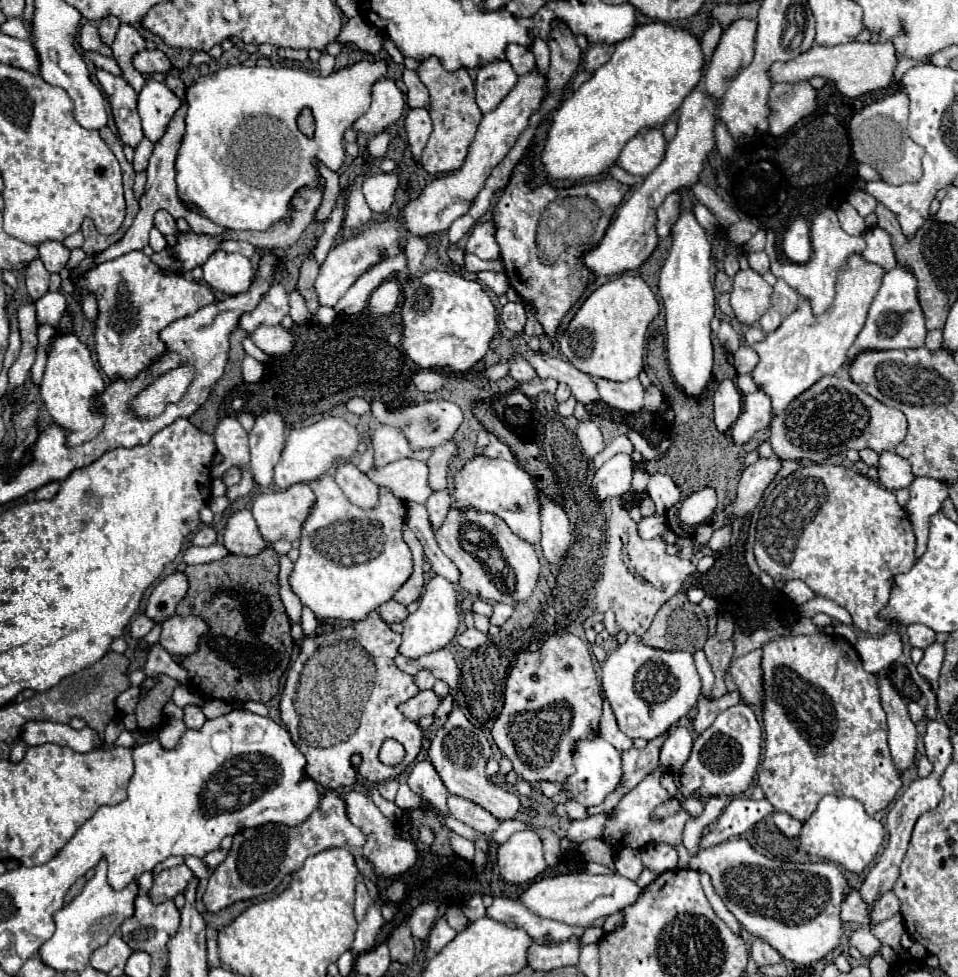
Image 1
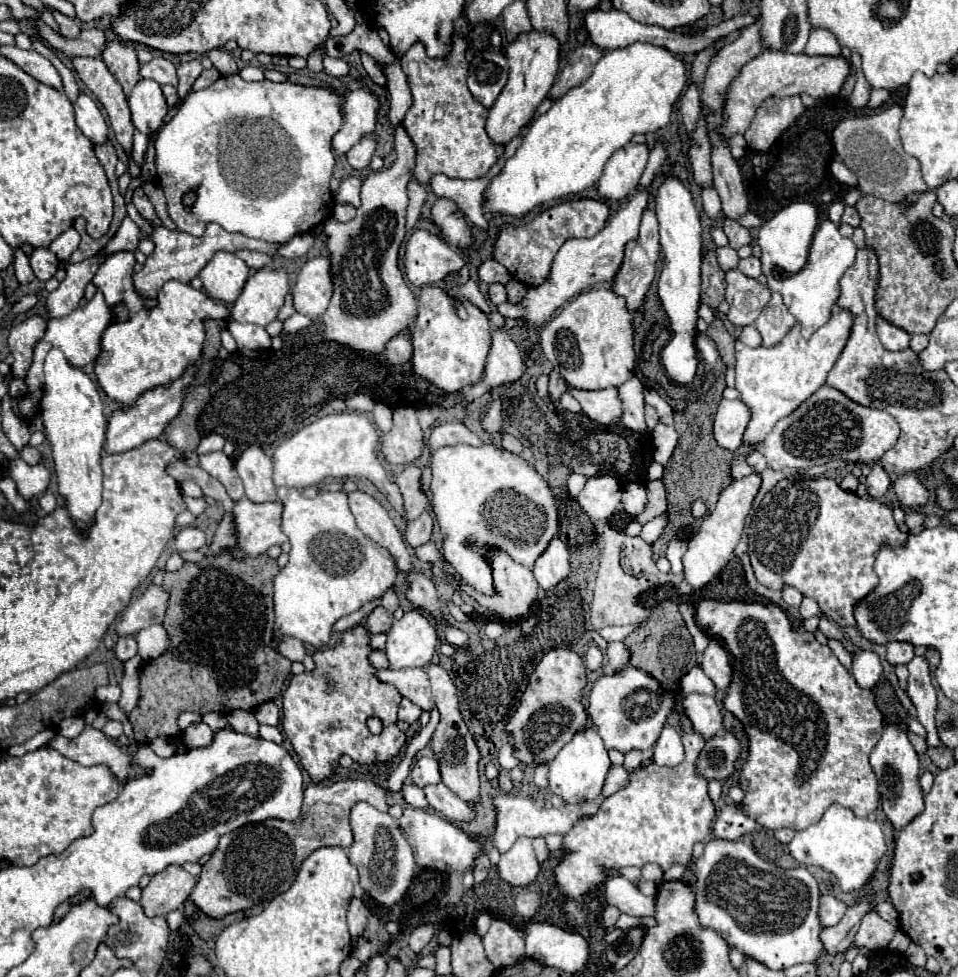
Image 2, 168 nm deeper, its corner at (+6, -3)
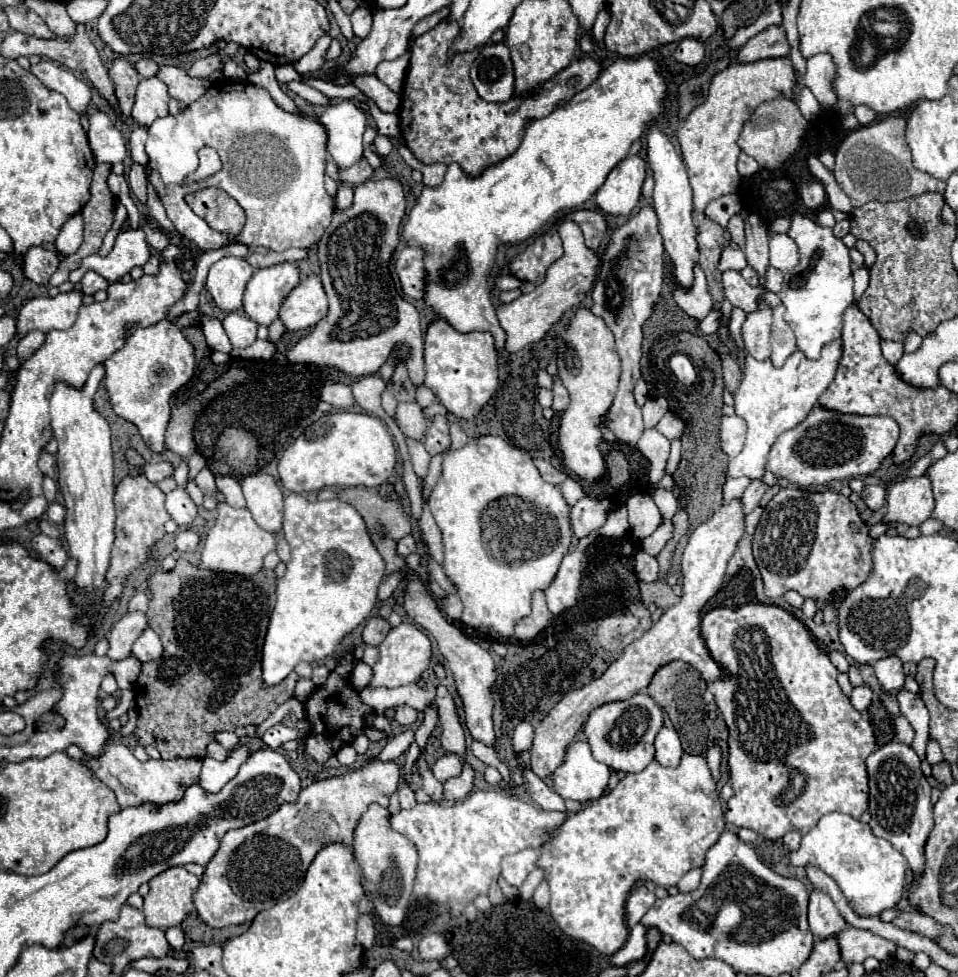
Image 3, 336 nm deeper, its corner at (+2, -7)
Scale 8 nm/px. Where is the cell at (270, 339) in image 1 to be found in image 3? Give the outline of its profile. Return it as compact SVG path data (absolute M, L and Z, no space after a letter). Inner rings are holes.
M230 313L224 317L224 331L230 337L230 343L238 349L246 349L256 341L256 331L258 325L254 321L250 321L248 317L240 315L240 313Z

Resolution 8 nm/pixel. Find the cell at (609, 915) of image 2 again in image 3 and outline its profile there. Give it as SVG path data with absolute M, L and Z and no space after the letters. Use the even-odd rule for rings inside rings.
M644 885L636 887L626 901L626 923L628 923L628 927L634 927L640 921L640 917L650 909L650 905L654 901L656 901L654 893L650 893Z

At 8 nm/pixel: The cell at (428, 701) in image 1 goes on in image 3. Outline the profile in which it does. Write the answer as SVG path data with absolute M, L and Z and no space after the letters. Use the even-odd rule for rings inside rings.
M408 705L396 707L396 717L394 717L396 723L400 723L404 727L410 727L416 719L418 719L418 711L414 707L408 707Z

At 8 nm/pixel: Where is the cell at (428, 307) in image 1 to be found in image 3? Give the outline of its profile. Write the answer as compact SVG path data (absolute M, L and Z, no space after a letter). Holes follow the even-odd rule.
M446 319L430 323L424 337L424 385L438 395L438 401L454 415L472 419L498 387L498 353L488 331L460 333Z

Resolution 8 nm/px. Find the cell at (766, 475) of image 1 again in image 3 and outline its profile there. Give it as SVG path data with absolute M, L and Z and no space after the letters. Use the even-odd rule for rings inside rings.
M732 499L730 503L722 503L722 507L708 519L708 529L696 529L696 533L692 535L692 545L686 545L686 551L682 555L682 601L666 609L660 621L652 625L652 629L646 631L640 639L626 645L622 655L604 671L602 677L590 681L584 687L568 691L560 699L560 703L554 705L550 715L536 727L534 745L530 747L530 759L532 759L532 771L540 779L546 779L562 763L566 747L572 743L574 735L584 725L592 709L608 701L630 699L650 683L654 671L662 663L668 663L672 659L682 659L694 665L706 681L714 681L722 675L720 665L710 657L704 639L700 635L700 611L706 605L706 601L714 597L722 587L726 565L730 557L736 553L738 543L744 535L744 527L746 527L744 519L746 515L744 515L742 499Z

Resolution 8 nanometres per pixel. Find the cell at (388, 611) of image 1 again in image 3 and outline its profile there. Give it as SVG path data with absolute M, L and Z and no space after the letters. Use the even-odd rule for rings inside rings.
M372 617L372 619L366 623L364 633L362 633L364 643L366 643L366 645L380 645L382 639L388 635L388 631L390 631L390 623L388 623L386 619L382 619L382 617Z

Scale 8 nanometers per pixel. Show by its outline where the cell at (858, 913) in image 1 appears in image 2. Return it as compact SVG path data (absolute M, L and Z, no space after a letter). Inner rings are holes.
M820 895L820 909L818 909L818 919L822 923L822 927L832 927L836 925L844 913L846 913L846 905L842 901L838 901L834 895Z

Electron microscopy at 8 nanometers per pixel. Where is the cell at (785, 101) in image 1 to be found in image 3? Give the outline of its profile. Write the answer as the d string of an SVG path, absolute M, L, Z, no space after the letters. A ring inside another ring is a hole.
M772 99L762 103L754 111L754 115L746 121L744 131L738 139L738 145L746 155L754 157L760 167L776 169L796 151L806 127L808 127L808 121L800 113L794 99Z

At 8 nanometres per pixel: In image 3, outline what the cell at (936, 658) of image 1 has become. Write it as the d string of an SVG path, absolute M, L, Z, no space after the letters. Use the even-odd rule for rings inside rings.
M930 739L930 741L928 741L928 745L926 745L926 759L930 761L930 765L942 761L942 751L940 751L936 739Z

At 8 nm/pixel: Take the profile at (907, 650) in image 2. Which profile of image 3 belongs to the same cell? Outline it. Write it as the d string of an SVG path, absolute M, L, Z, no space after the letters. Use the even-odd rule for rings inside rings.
M890 655L890 657L884 657L884 659L878 659L874 663L874 671L876 671L876 677L880 681L880 685L888 691L896 691L904 685L904 663L896 657L896 655Z

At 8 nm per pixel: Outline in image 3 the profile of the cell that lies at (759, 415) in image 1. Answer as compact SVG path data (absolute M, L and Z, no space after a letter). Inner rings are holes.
M724 415L720 423L720 447L728 457L734 457L742 451L746 437L746 423L738 415Z

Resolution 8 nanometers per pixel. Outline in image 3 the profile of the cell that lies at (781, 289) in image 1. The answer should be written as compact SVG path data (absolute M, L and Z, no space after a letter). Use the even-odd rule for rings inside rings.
M778 305L772 309L774 311L774 323L772 323L772 363L776 367L780 367L788 355L792 355L796 351L796 339L794 339L794 331L792 327L784 321L784 307Z

